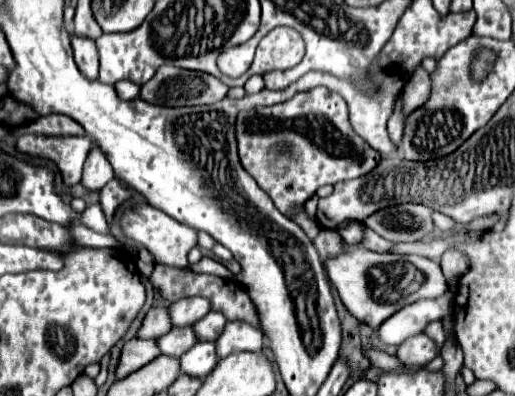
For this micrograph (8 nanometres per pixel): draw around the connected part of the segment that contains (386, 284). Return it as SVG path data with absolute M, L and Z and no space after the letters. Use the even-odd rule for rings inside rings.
M347 245L343 253L325 261L325 269L349 313L373 329L377 329L399 309L419 299L437 299L447 291L441 265L419 255L375 253L359 245Z

